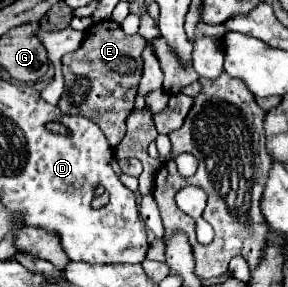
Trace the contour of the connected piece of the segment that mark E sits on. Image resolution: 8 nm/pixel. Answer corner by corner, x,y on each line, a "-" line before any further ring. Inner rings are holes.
105,20
93,24
85,32
85,40
81,42
79,50
61,58
65,92
59,98
57,108
61,110
61,114
85,116
93,120
101,128
101,132
105,132
105,138
109,140
109,146
113,150
125,136
125,120
135,104
137,86
143,72
141,52
145,44
145,38
141,38
139,34
127,36
117,22

